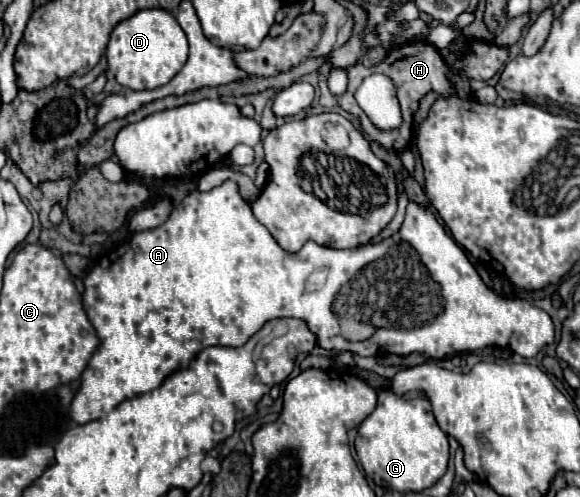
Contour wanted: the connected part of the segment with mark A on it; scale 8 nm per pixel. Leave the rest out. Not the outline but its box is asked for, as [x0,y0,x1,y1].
[69,180,555,424]

